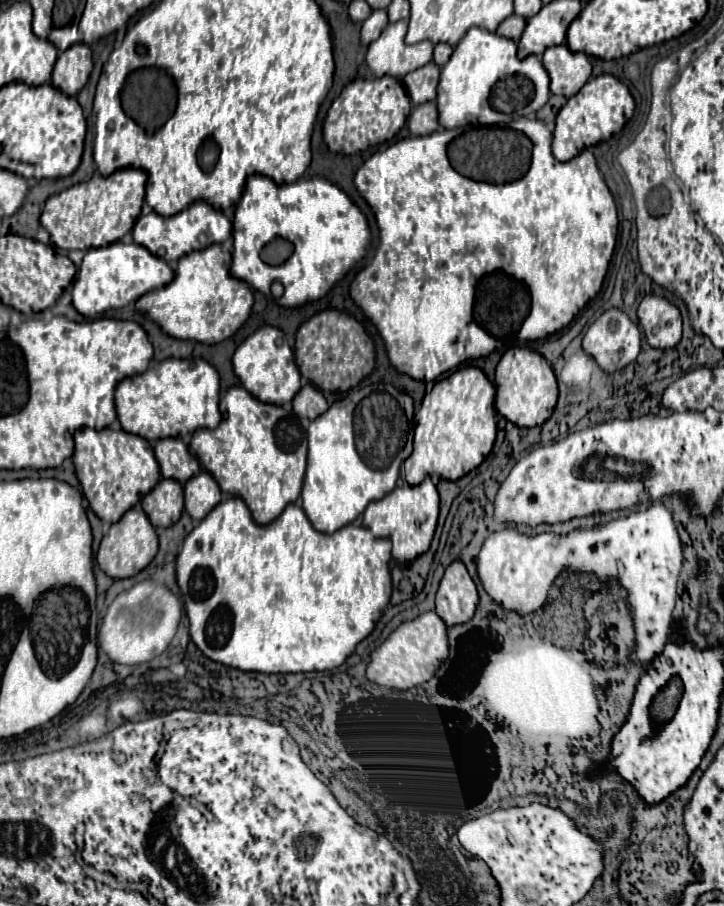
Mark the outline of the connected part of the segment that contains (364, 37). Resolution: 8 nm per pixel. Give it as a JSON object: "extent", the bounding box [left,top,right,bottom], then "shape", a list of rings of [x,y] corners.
{"extent":[360,10,388,46],"shape":[[[374,10],[362,24],[362,30],[360,30],[360,44],[362,46],[368,46],[370,42],[374,42],[384,26],[388,24],[388,16],[386,16],[386,10]]]}

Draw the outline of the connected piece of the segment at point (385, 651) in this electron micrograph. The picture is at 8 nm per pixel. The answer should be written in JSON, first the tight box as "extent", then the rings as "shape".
{"extent":[366,612,448,690],"shape":[[[426,612],[416,620],[400,624],[384,644],[372,650],[370,662],[366,666],[366,678],[396,690],[414,688],[426,680],[430,680],[440,664],[448,658],[448,640],[446,640],[446,624],[438,618],[436,612]]]}

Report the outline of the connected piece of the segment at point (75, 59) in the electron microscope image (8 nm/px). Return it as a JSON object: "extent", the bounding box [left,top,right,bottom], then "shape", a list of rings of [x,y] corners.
{"extent":[52,44,92,96],"shape":[[[74,44],[62,52],[54,64],[52,86],[62,94],[76,96],[92,72],[92,52],[86,44]]]}

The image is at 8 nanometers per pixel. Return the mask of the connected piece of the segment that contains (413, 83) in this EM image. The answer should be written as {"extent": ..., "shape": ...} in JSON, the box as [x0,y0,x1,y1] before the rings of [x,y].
{"extent":[402,62,440,104],"shape":[[[428,62],[426,66],[406,74],[402,84],[414,104],[424,104],[436,98],[438,78],[440,78],[440,68],[434,62]]]}

